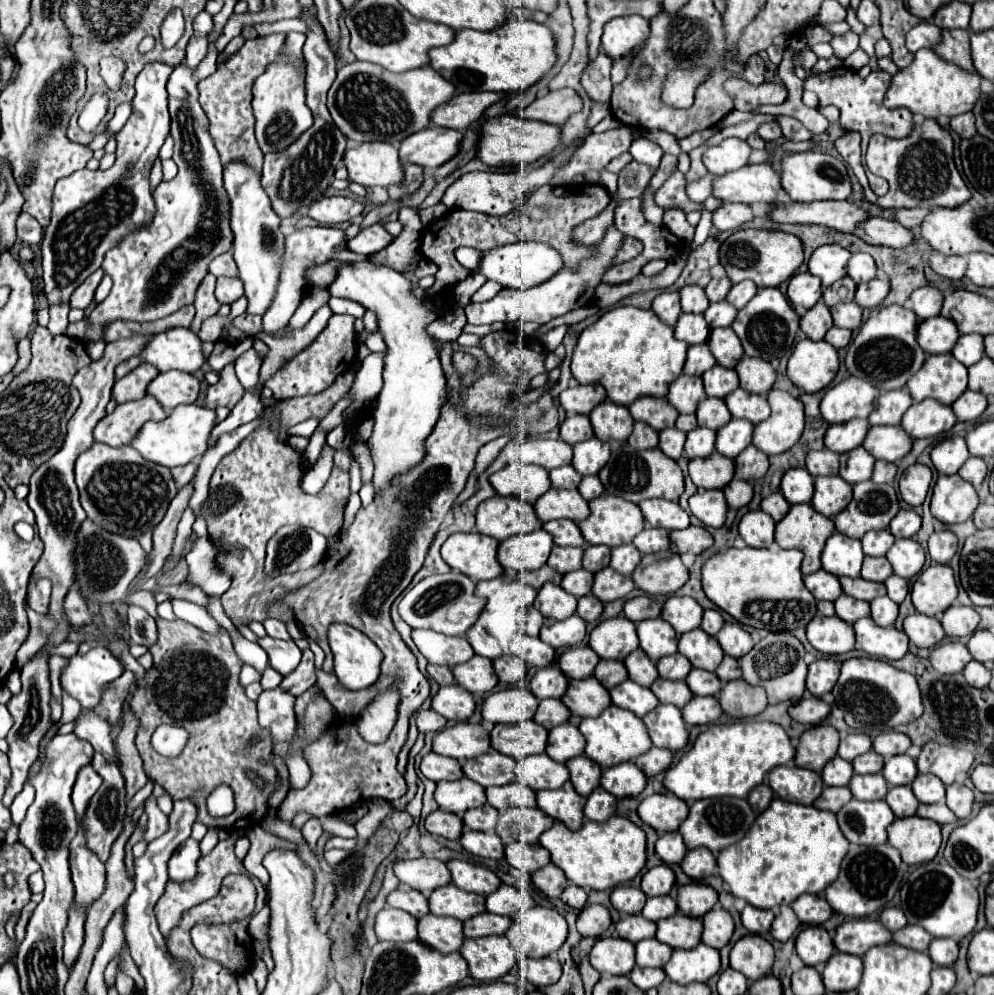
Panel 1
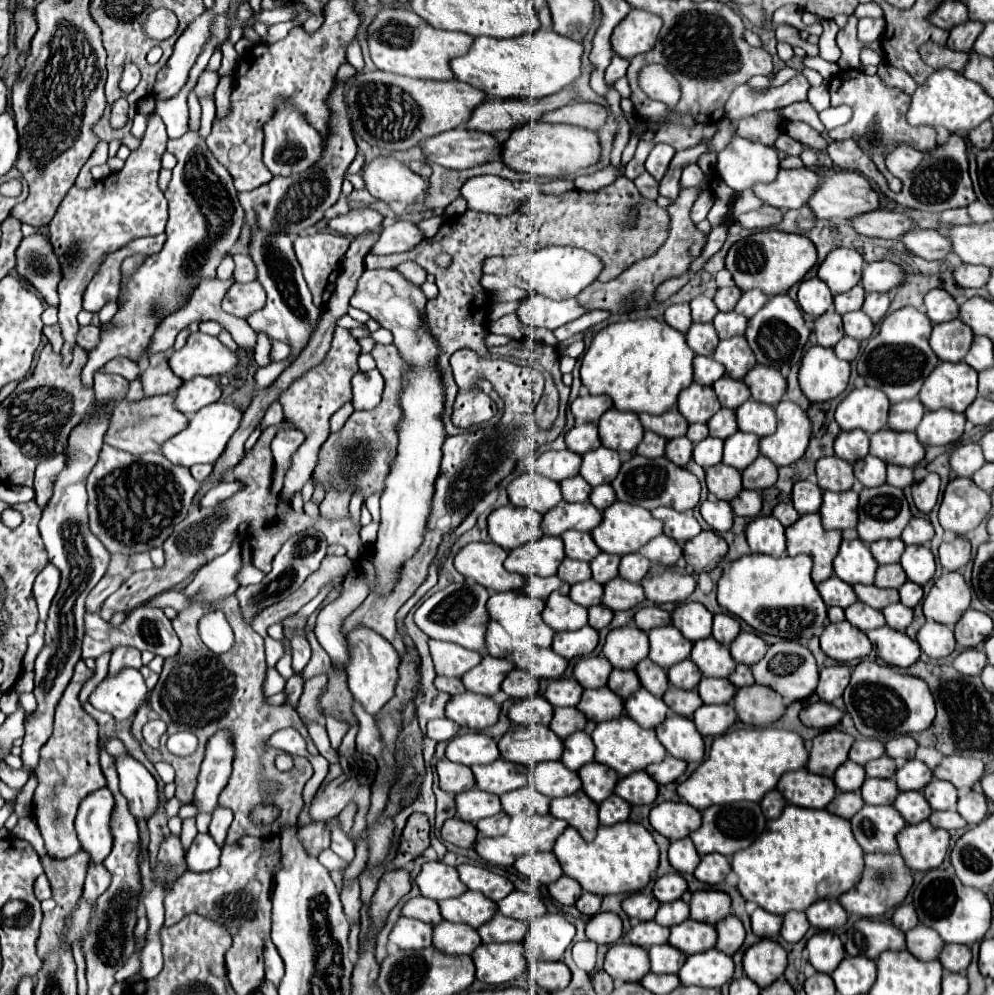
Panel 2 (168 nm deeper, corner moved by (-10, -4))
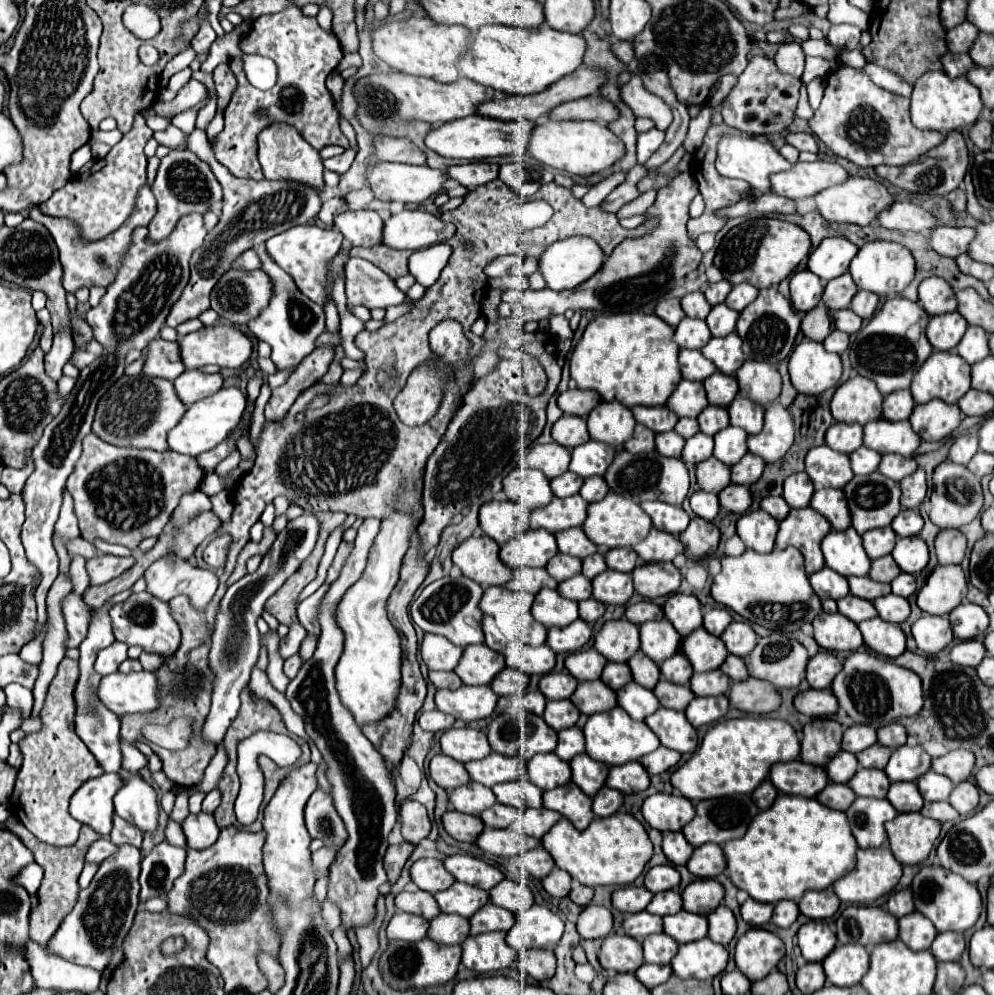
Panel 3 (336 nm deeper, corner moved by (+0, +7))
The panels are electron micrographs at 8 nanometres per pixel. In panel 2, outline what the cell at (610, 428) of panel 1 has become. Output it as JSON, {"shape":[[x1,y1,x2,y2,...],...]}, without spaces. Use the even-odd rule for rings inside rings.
{"shape":[[614,407,600,417,598,431,602,445,614,451,634,451,644,435,644,427,636,413,618,411]]}

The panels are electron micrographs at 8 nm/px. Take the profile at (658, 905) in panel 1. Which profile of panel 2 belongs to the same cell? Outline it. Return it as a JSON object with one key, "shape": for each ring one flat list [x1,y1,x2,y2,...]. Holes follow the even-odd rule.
{"shape":[[678,899,678,901,674,901,674,903,664,903,664,905,660,905,654,921,656,921,658,925,672,927,672,925,678,925,678,923,686,921,688,917,690,917,690,907,688,907,682,899]]}

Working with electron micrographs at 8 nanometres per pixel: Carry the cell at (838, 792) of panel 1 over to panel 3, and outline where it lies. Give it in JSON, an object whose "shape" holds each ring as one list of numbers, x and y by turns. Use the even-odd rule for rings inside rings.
{"shape":[[830,782,818,796,816,800,832,810,840,810,844,812,852,802,854,802,856,794,852,792,852,788,848,788,846,784,836,784,836,782]]}

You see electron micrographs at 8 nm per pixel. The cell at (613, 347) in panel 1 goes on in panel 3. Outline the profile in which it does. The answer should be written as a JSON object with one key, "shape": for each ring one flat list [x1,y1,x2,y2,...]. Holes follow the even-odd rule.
{"shape":[[624,312,624,314,600,314,596,316,584,330,584,336,576,344,570,358,570,376,576,380,578,388,596,390,602,400,618,400,620,404,632,408,636,404,642,406,660,406,666,404,676,384,682,380,678,368,678,352,680,348,672,340,674,328,668,326,656,314,642,312]]}

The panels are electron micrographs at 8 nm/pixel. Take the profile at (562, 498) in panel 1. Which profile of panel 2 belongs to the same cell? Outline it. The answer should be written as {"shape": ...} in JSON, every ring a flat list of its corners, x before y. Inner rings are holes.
{"shape":[[560,501,554,509,550,509,542,519,544,535,562,535,568,529,590,533,596,525,600,525,602,513,590,503,568,503]]}

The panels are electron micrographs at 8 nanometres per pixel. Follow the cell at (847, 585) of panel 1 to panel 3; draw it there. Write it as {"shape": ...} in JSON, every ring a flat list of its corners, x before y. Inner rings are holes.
{"shape":[[848,576,848,584,850,584,850,592,858,598,864,600,876,600,880,596,886,596,890,592,890,584,882,584,882,582,874,582,868,576]]}

